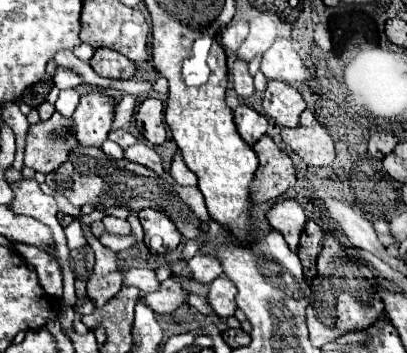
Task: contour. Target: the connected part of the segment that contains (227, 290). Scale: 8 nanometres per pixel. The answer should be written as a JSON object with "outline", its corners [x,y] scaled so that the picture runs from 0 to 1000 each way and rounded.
{"outline":[[[533,785],[518,807],[514,807],[514,858],[518,870],[528,875],[528,887],[548,904],[577,892],[577,836],[582,836],[582,819],[577,807],[558,790],[558,785]]]}

